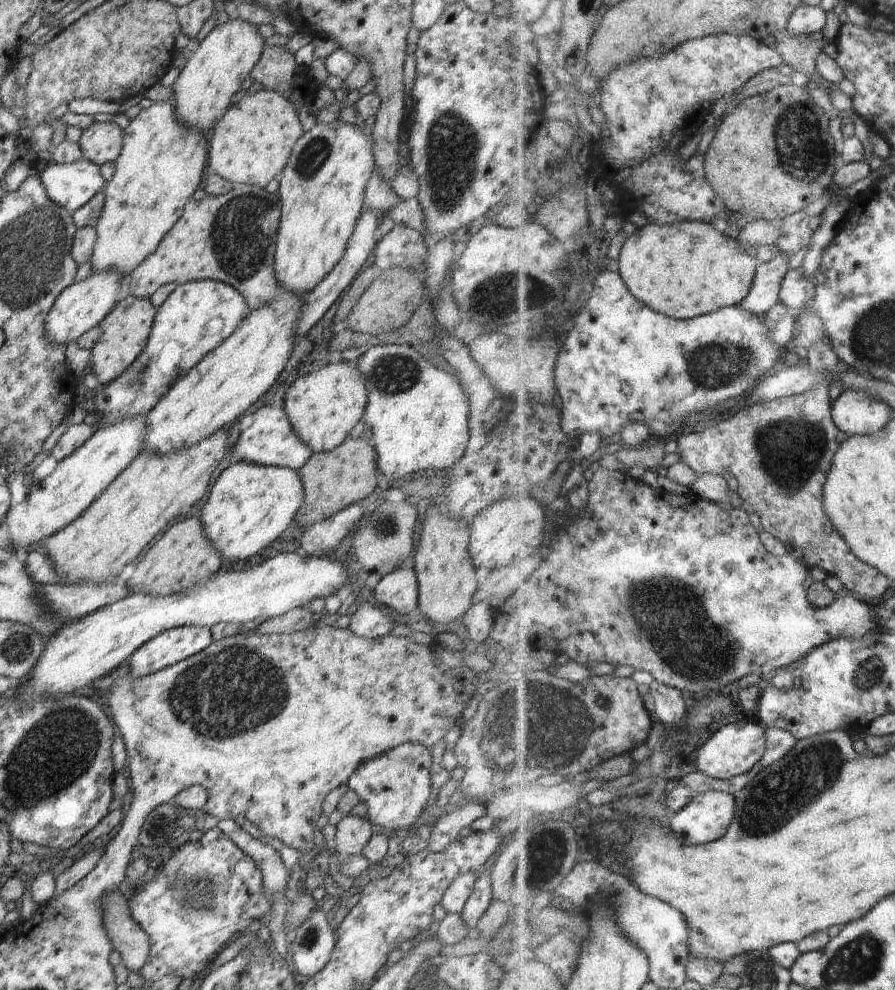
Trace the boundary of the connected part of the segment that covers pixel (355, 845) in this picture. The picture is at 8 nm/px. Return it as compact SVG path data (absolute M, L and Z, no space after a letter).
M348 814L336 826L335 838L331 844L339 857L356 856L370 838L372 823L366 817Z

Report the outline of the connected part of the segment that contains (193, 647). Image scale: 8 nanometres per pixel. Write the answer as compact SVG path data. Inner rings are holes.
M190 625L168 629L152 637L148 642L140 646L140 648L137 648L122 670L129 672L130 678L148 676L149 674L178 664L181 660L204 650L210 644L212 644L212 631L208 627L202 628Z

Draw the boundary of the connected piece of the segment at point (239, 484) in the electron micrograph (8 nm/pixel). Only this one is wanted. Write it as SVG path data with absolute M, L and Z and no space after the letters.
M236 462L234 466L224 470L211 489L210 496L202 509L200 524L204 526L206 538L216 546L220 554L223 554L224 564L227 561L237 562L248 556L254 556L272 544L290 526L304 500L304 486L298 478L298 471L258 466L258 464L248 464L248 462Z

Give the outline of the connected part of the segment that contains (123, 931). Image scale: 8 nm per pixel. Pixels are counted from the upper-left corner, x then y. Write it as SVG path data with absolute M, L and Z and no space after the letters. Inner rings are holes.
M118 890L102 898L102 922L113 950L120 953L121 964L137 972L148 962L150 940L148 934L132 920L128 899Z

